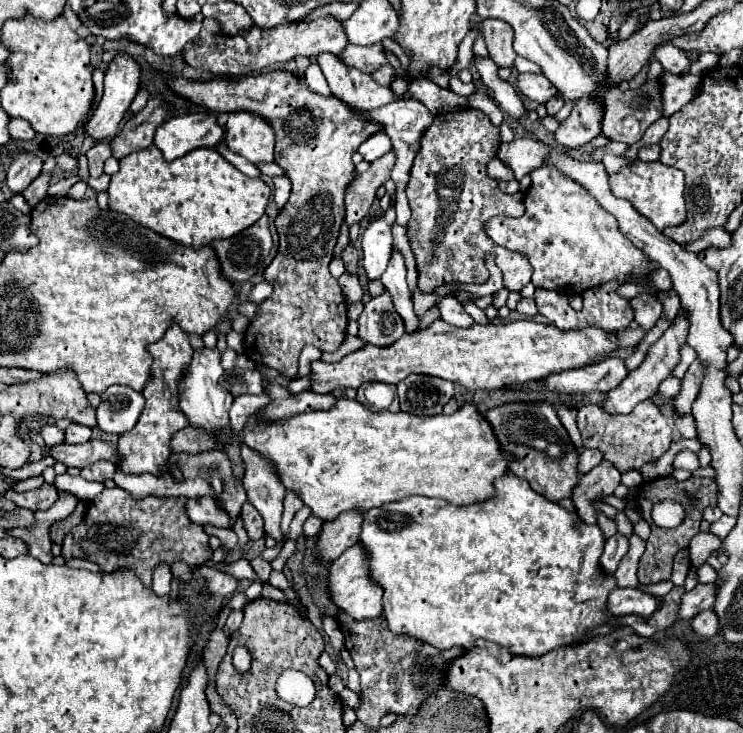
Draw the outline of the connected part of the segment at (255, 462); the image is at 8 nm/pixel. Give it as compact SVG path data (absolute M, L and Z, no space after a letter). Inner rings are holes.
M241 444L241 456L247 466L243 476L243 486L247 492L247 500L265 520L265 532L271 534L275 540L281 540L279 520L283 512L283 498L285 488L277 478L275 468L265 462L255 450Z

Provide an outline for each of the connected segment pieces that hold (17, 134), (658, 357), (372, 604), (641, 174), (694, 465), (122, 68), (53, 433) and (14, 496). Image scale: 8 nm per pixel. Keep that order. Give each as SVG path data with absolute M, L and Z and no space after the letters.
M9 118L9 134L15 140L33 140L35 130L29 126L29 122L21 118Z
M677 314L675 322L663 332L663 336L649 348L645 360L641 362L641 366L633 372L627 374L625 382L621 382L621 386L617 386L617 390L605 394L603 402L601 402L601 408L607 412L607 414L629 414L639 402L647 400L647 398L653 398L655 396L655 390L659 386L661 380L665 380L667 376L671 376L671 370L677 366L679 362L679 346L685 344L687 340L687 328L689 328L689 322L685 320L685 314Z
M355 544L353 548L345 550L329 568L329 598L341 612L351 614L355 620L381 616L383 590L369 580L369 568L365 562L367 560L361 552L361 544Z
M635 160L631 162L631 166L625 166L625 170L617 174L609 174L609 186L613 196L629 200L641 216L653 222L657 230L665 230L667 226L679 226L681 222L685 222L685 216L687 216L685 196L683 196L685 176L681 170L673 166L665 166L661 162Z
M681 450L681 452L675 456L673 466L675 466L675 468L683 468L683 470L693 472L693 470L699 468L699 458L697 458L691 450Z
M107 40L105 42L105 50L119 50L119 54L113 58L113 62L109 64L107 72L105 72L105 92L103 92L103 98L93 114L93 118L89 120L85 132L87 136L91 136L93 140L99 140L99 138L111 138L119 132L119 122L125 114L125 110L129 108L129 104L133 102L135 94L137 94L137 88L139 88L139 64L123 52L123 48L129 44L129 40Z
M45 426L41 430L41 436L43 436L47 448L53 448L53 446L65 442L65 432L61 428L55 428L55 426Z
M43 484L41 488L31 490L31 492L21 492L21 494L7 492L7 498L13 500L21 508L29 508L29 510L37 512L37 510L49 510L55 504L57 490L53 484Z

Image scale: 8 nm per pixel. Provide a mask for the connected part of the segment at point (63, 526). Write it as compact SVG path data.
M79 502L77 508L75 508L75 512L73 512L69 518L57 522L57 524L51 528L51 540L53 540L55 544L63 544L63 540L65 540L65 536L71 532L71 528L75 528L77 524L81 524L81 520L83 520L83 516L85 516L85 510L87 510L87 504L85 504L85 502Z

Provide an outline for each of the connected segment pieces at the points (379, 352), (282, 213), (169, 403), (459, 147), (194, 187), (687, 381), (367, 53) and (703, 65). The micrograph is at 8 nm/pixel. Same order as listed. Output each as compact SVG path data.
M435 320L427 330L415 330L399 338L393 346L365 344L361 350L347 354L335 364L311 362L311 392L331 394L337 388L359 388L363 382L399 384L409 374L437 376L449 382L457 382L469 390L493 390L511 384L523 384L549 376L561 370L579 368L591 360L611 354L617 334L605 334L595 326L585 330L563 332L555 326L545 326L527 320L515 320L507 324L475 324L467 330Z
M277 70L277 72L259 74L259 76L245 76L239 80L215 78L207 82L191 82L185 78L165 78L165 82L181 98L187 98L193 104L205 106L211 112L247 110L247 112L255 112L267 118L275 128L275 136L277 136L275 162L285 170L285 176L291 180L293 188L291 188L291 196L287 204L279 210L279 216L275 218L275 228L279 232L277 256L263 272L263 278L273 286L273 294L265 302L259 304L255 318L249 320L249 326L243 338L243 344L245 344L243 348L245 348L245 356L251 358L255 364L275 368L283 376L293 378L297 374L299 354L303 346L313 344L321 352L335 352L345 340L347 302L337 280L329 274L329 262L333 258L333 248L337 244L339 226L345 218L345 206L343 206L345 188L355 178L355 166L351 162L351 156L357 152L361 142L365 142L371 134L379 132L381 126L367 122L363 118L357 118L357 112L345 106L335 96L323 98L321 94L309 90L291 72Z
M173 324L165 332L165 336L149 344L147 350L153 356L153 366L151 366L149 384L145 384L141 392L145 396L145 410L137 420L137 426L121 434L119 446L117 446L121 456L119 470L125 474L143 474L143 472L159 474L161 470L167 470L167 460L171 456L171 450L169 450L171 434L187 426L187 418L179 410L179 400L177 400L177 378L181 378L181 370L185 370L193 354L187 332L183 332L177 324Z
M457 108L453 112L437 114L421 136L421 148L413 160L411 168L411 178L407 184L407 198L411 206L411 218L407 222L407 238L411 244L411 250L415 254L415 264L417 264L417 286L421 292L431 294L437 286L443 284L483 284L489 278L489 272L485 268L483 256L487 252L495 254L497 266L503 272L503 286L509 292L519 292L523 286L531 282L533 268L529 260L523 254L511 252L503 246L493 244L485 234L483 234L483 222L491 218L493 214L505 214L519 218L525 212L523 206L523 194L505 194L499 190L497 182L491 180L485 172L487 162L495 156L497 152L497 140L499 140L499 130L489 122L489 118L475 108Z
M147 146L145 150L137 150L119 160L119 172L111 176L107 192L111 210L127 214L135 222L193 248L201 248L203 244L209 244L217 238L231 238L253 226L265 214L265 206L271 196L267 182L241 174L215 148L197 148L181 158L175 158L173 162L167 162L157 146Z
M693 362L685 376L681 378L681 388L677 392L677 396L673 398L671 406L675 408L677 414L689 414L691 412L691 404L693 400L697 398L697 392L699 392L699 384L703 380L703 372L701 372L701 364L699 362Z
M369 44L369 46L345 46L345 50L337 56L341 62L345 62L345 66L357 68L365 74L375 72L381 64L387 64L387 58L383 54L383 46L381 44Z
M701 54L701 58L691 66L691 74L697 74L697 76L703 76L707 70L713 70L719 62L719 56L717 54Z

